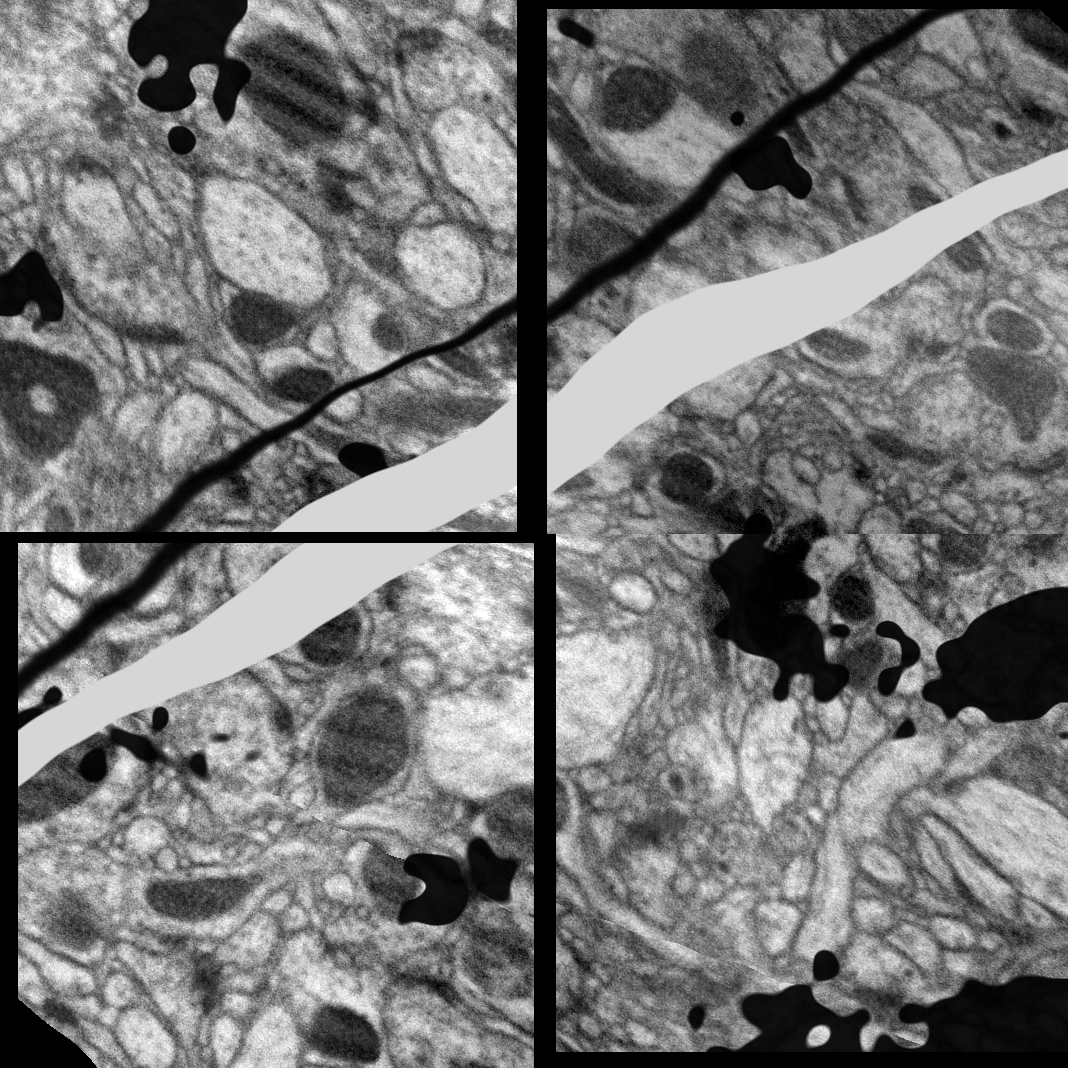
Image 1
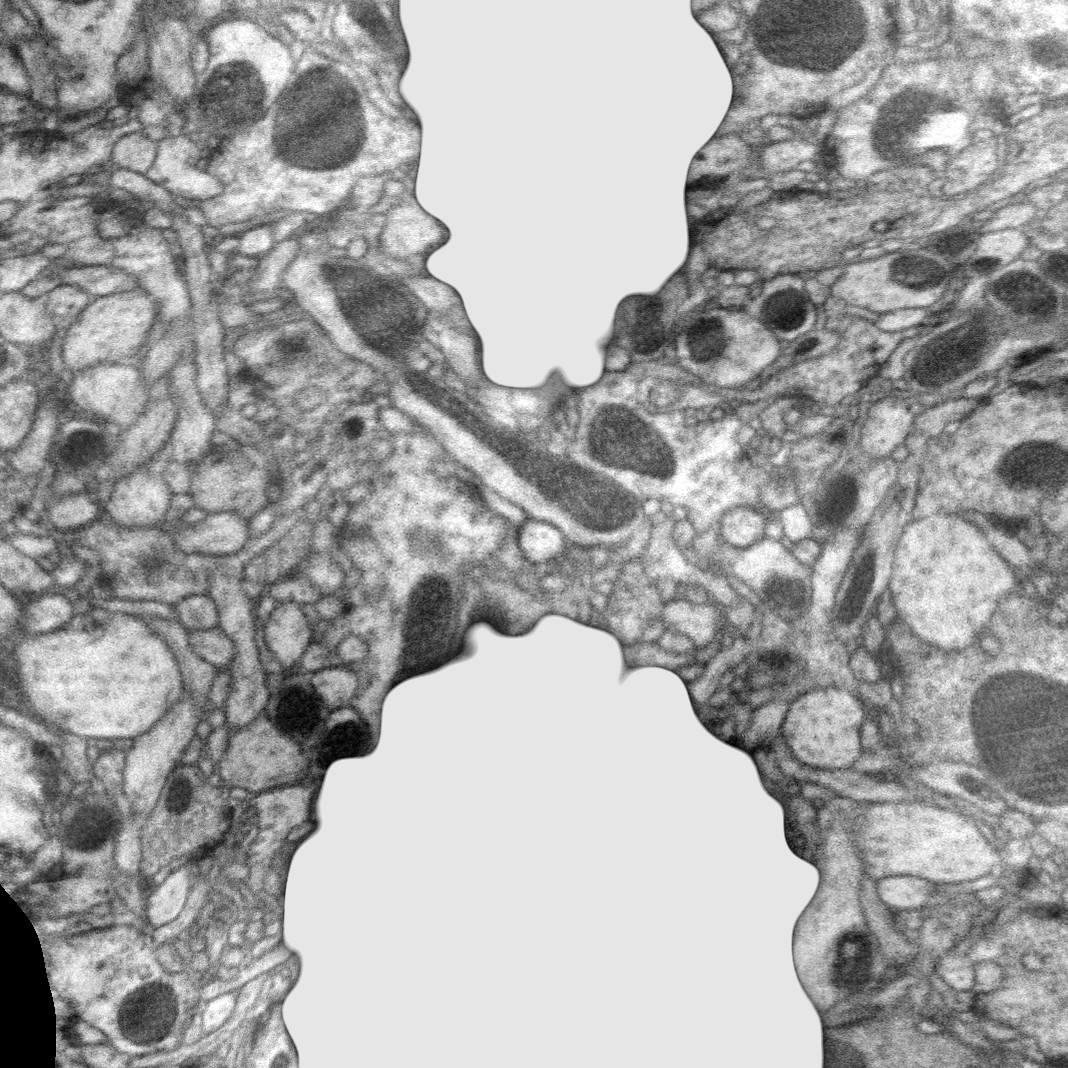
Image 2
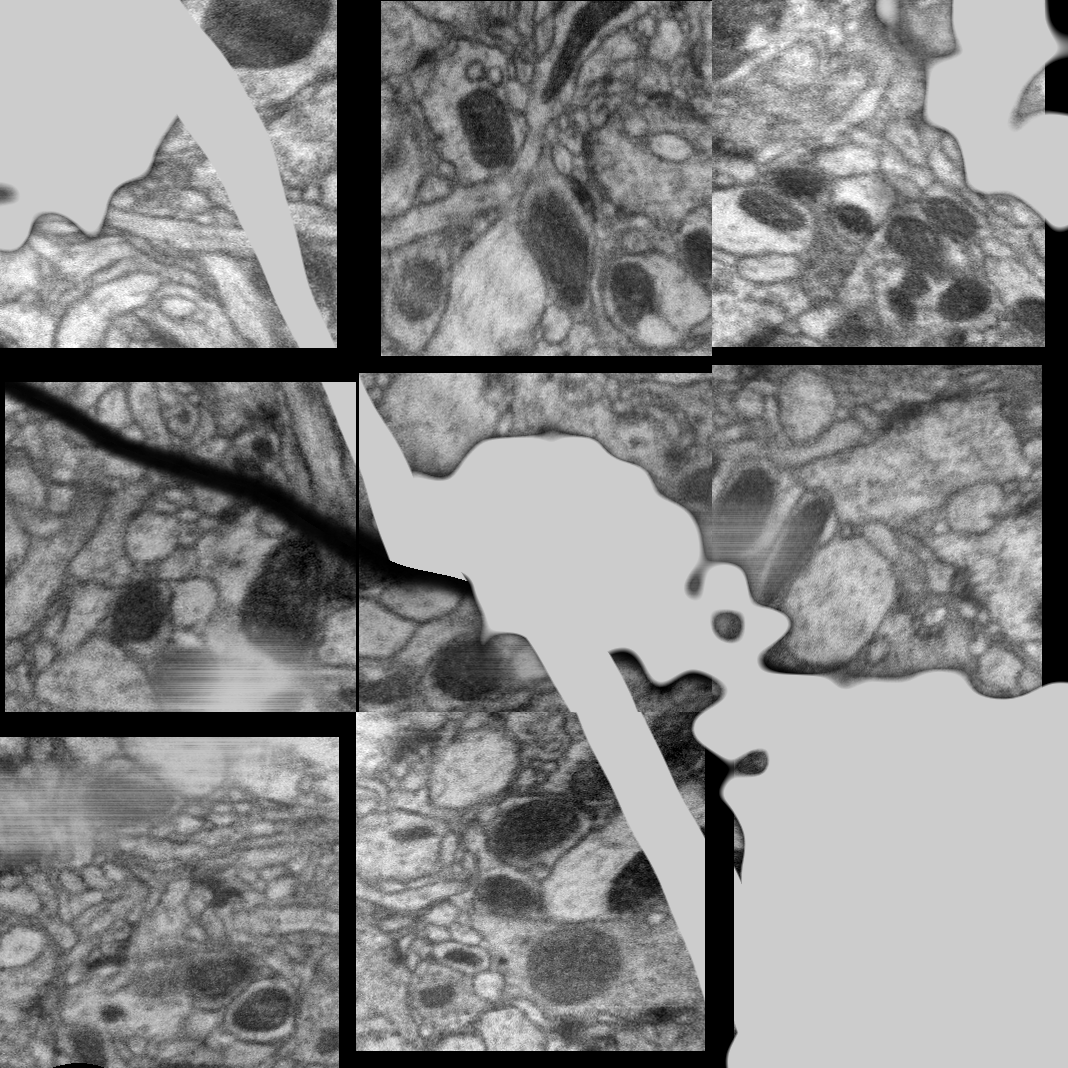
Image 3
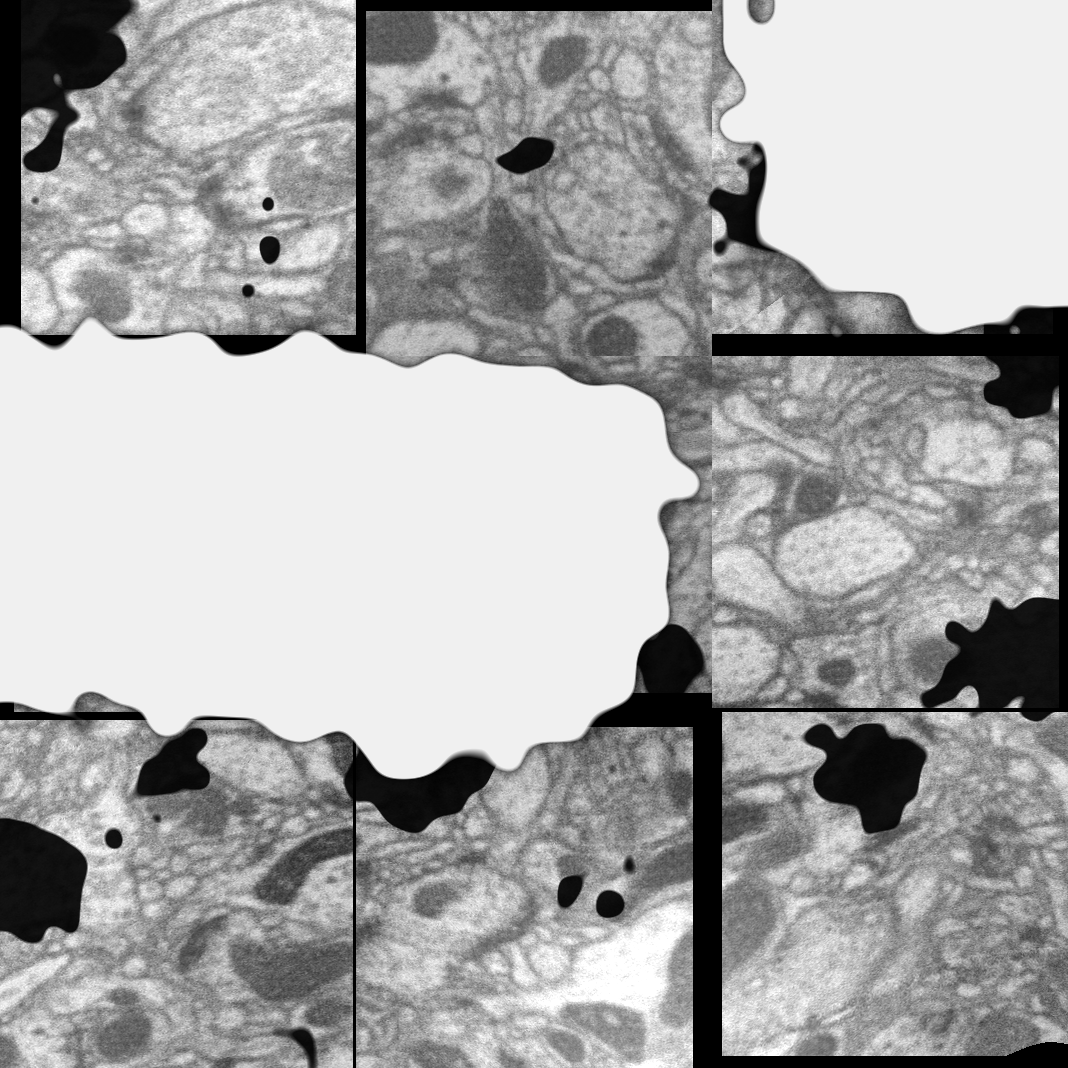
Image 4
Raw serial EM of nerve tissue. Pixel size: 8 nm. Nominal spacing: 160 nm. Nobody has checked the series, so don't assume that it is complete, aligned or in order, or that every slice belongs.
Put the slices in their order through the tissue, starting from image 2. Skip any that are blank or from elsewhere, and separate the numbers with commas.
2, 3, 1, 4

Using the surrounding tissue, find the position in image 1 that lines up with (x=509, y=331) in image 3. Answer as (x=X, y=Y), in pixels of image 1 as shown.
(x=481, y=711)

